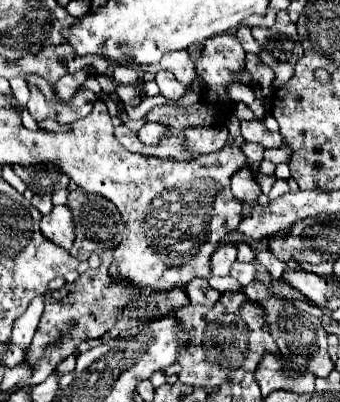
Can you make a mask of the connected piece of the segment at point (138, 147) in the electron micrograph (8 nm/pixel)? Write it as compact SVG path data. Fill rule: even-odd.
M121 124L121 126L115 128L115 136L117 136L117 140L119 140L129 152L141 154L141 156L155 156L155 158L157 158L157 152L159 152L161 142L155 144L155 146L147 146L147 144L143 144L143 142L139 140L137 132L131 132L125 124Z

